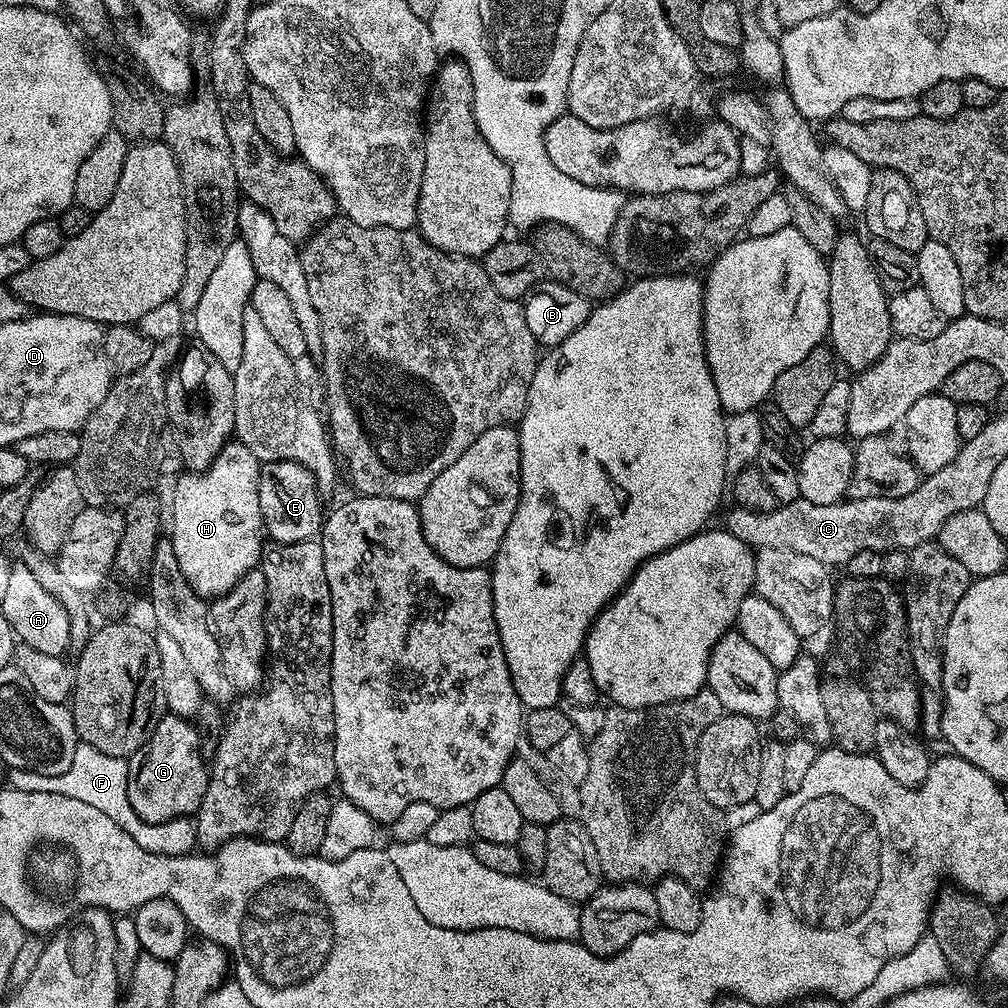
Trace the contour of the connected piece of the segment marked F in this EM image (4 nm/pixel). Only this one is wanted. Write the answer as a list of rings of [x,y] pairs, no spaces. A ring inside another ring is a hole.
[[[80,742],[74,750],[74,762],[70,762],[70,770],[66,770],[66,774],[47,776],[37,772],[24,773],[21,768],[11,769],[7,774],[7,783],[13,788],[66,794],[94,806],[94,810],[102,810],[102,814],[106,814],[106,818],[114,818],[114,822],[118,822],[118,826],[122,826],[122,830],[126,830],[126,834],[130,834],[130,838],[134,838],[142,850],[161,854],[188,854],[197,847],[196,825],[191,819],[181,818],[153,825],[134,814],[134,806],[130,806],[128,797],[128,762],[123,756],[102,754],[102,750],[94,750],[94,746]]]

